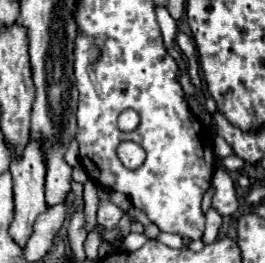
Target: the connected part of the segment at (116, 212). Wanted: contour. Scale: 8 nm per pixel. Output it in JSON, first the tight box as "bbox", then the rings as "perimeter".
{"bbox":[96,199,124,231],"perimeter":[[[104,199],[98,203],[98,211],[96,211],[96,227],[102,227],[106,231],[112,231],[116,229],[120,217],[124,215],[124,211],[112,203],[110,199]]]}

